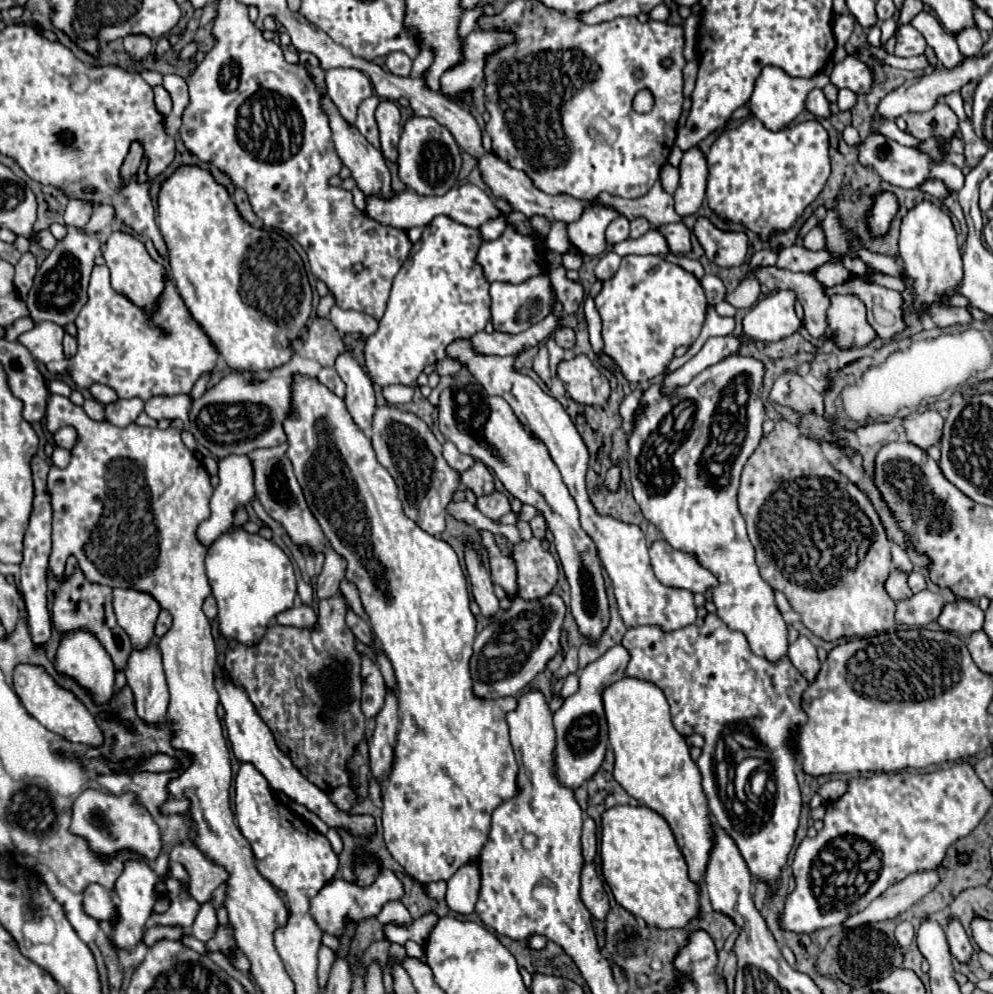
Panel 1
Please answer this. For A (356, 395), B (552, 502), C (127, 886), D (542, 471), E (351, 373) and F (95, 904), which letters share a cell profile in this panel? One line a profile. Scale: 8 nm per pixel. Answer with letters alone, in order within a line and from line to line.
A E
B D
C
F

